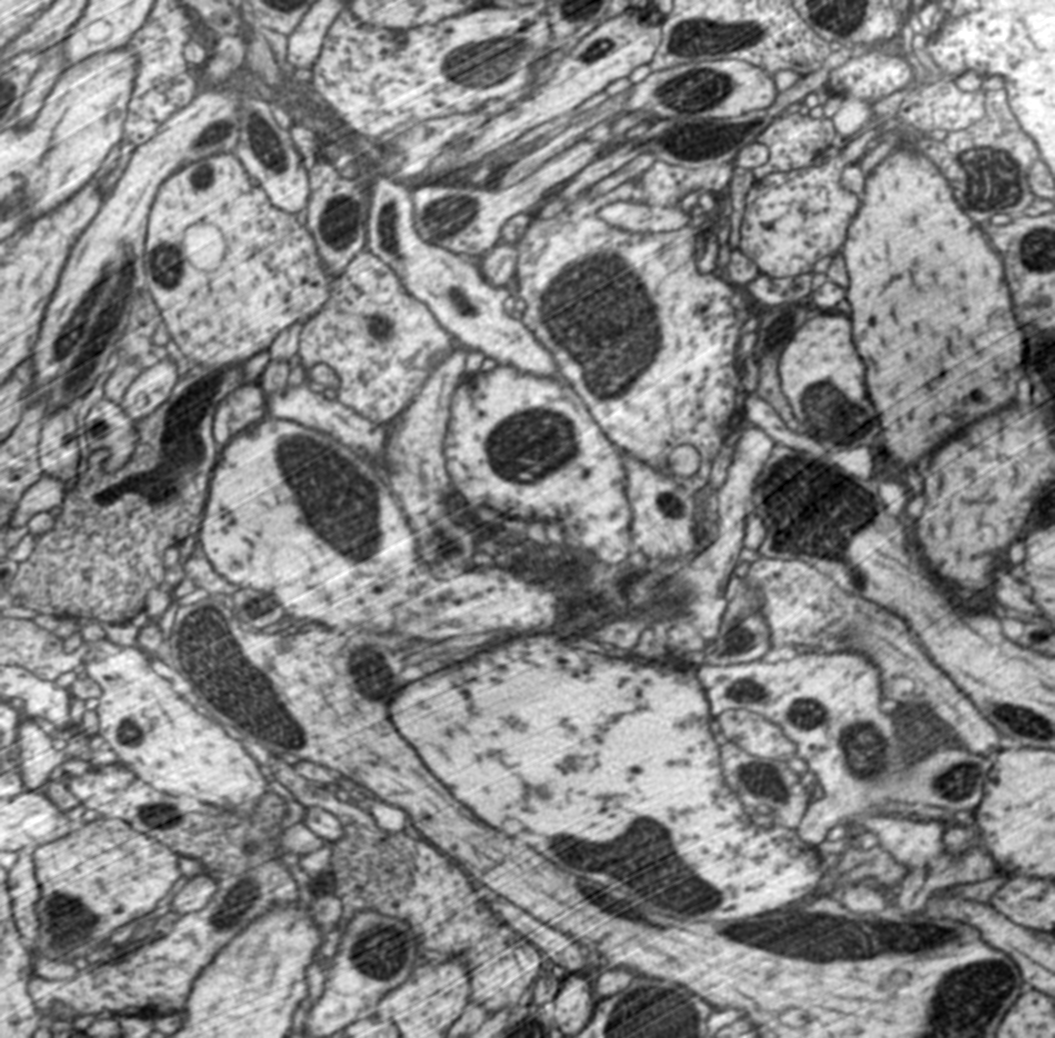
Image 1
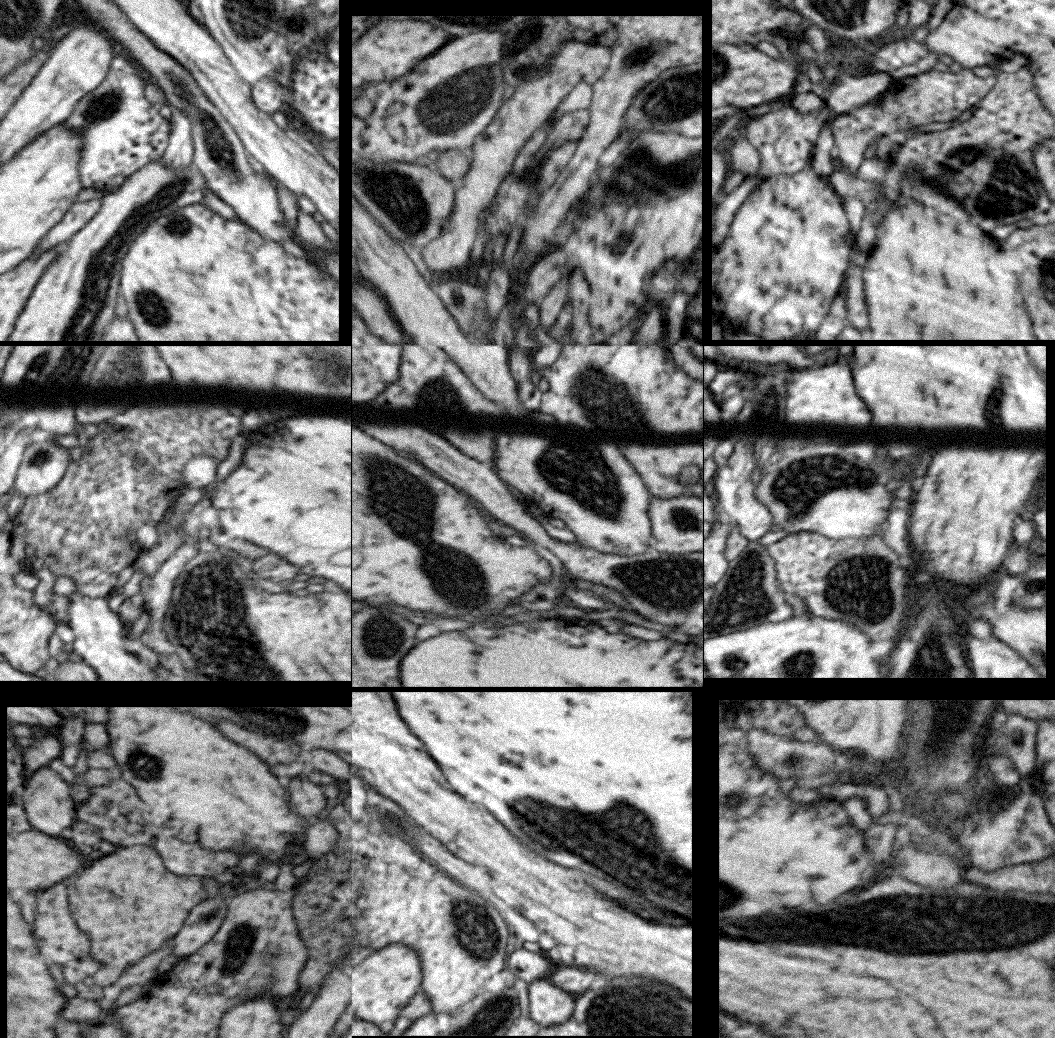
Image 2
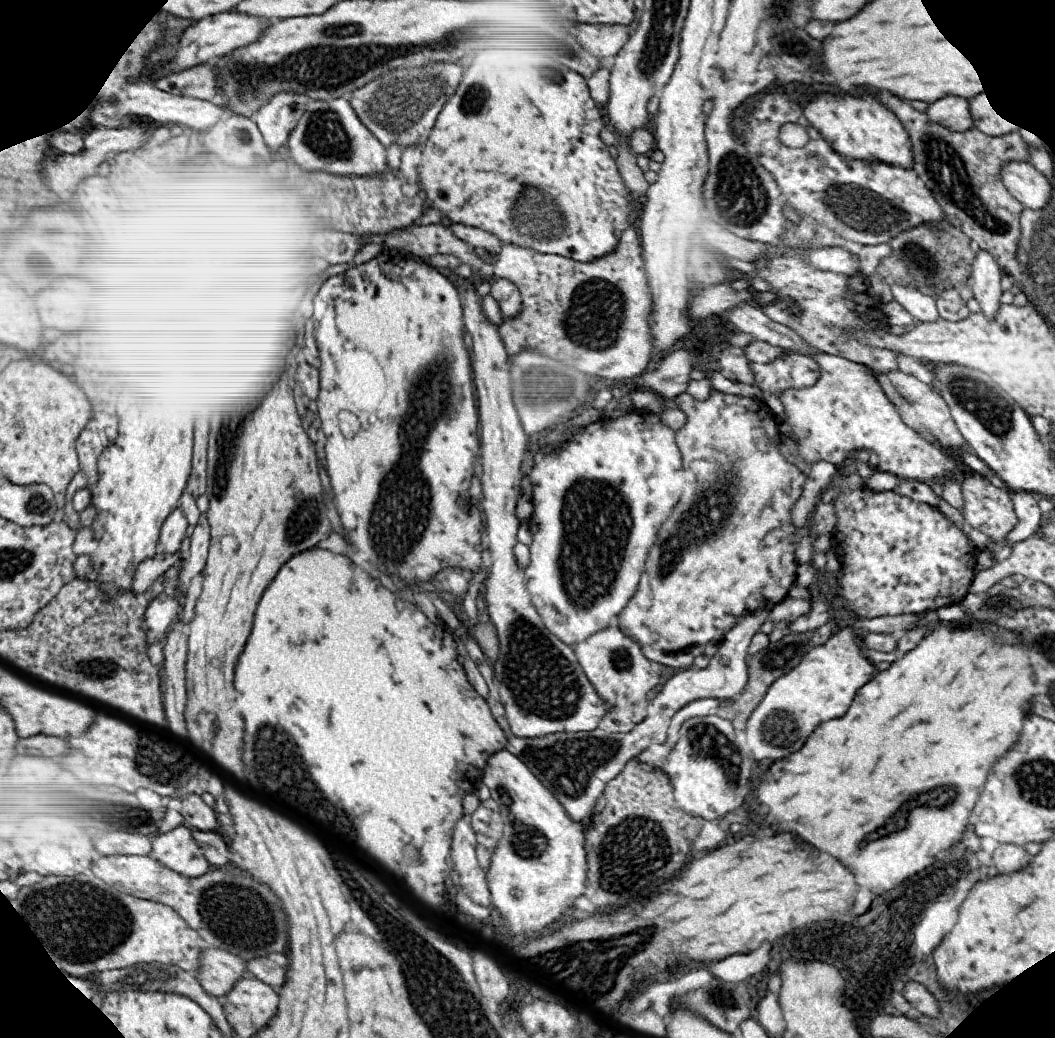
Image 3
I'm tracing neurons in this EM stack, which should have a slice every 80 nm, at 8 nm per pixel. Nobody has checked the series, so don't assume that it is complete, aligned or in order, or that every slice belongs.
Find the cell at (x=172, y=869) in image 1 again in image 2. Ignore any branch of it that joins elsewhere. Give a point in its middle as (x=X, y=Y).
(x=130, y=906)

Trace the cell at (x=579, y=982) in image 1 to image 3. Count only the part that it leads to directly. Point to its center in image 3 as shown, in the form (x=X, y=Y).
(x=176, y=849)

